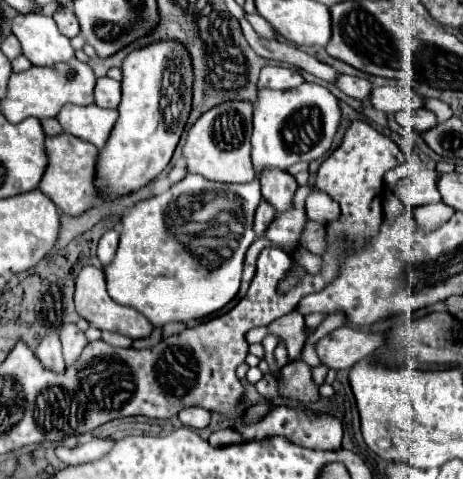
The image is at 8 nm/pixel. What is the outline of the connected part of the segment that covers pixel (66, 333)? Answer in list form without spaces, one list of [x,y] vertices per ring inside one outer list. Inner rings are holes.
[[[70,323],[60,329],[60,341],[62,341],[62,353],[64,353],[66,367],[70,367],[78,361],[82,349],[86,347],[86,337],[82,331],[76,329],[74,323]]]

